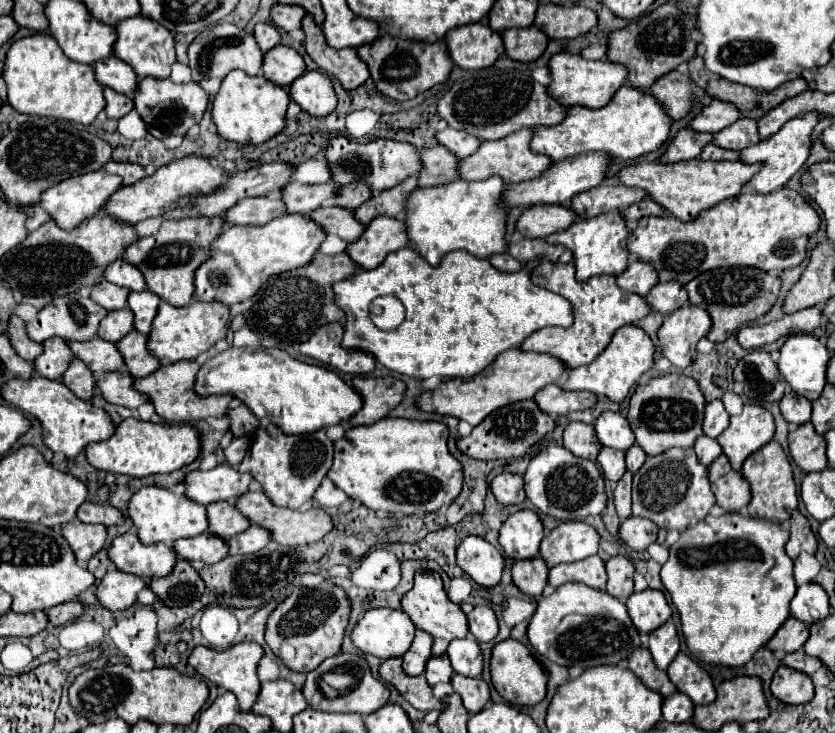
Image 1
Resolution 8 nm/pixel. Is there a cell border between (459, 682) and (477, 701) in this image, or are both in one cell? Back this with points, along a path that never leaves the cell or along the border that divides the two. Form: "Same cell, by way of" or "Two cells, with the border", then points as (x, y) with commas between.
Same cell, by way of (476, 694)

